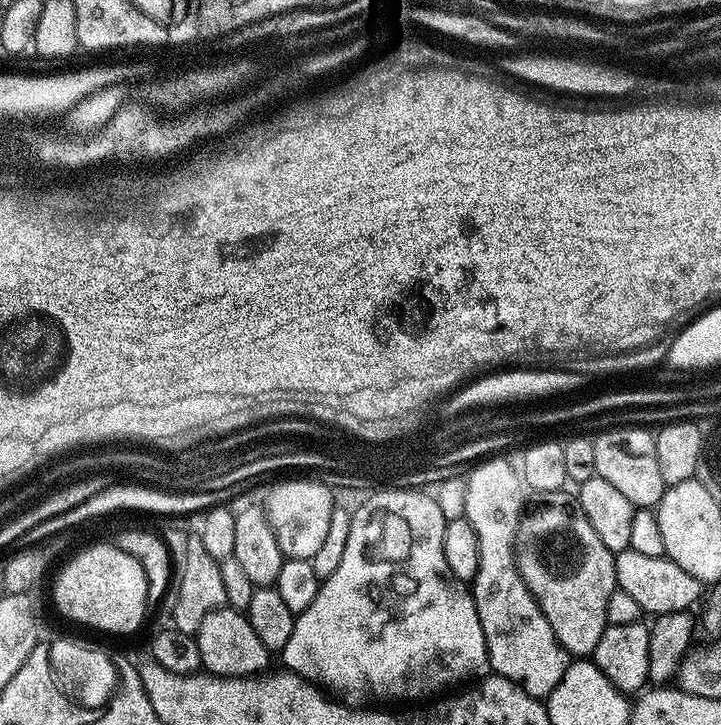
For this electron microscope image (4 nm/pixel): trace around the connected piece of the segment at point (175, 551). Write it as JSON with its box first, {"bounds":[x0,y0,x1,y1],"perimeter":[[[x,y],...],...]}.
{"bounds":[163,528,225,634],"perimeter":[[[184,528],[163,529],[164,544],[172,556],[172,570],[174,573],[174,596],[176,601],[172,604],[171,623],[183,632],[193,634],[198,630],[202,618],[210,614],[215,608],[225,607],[225,590],[222,586],[220,566],[217,560],[206,554],[202,547],[202,538],[198,538],[195,530],[188,532]]]}

